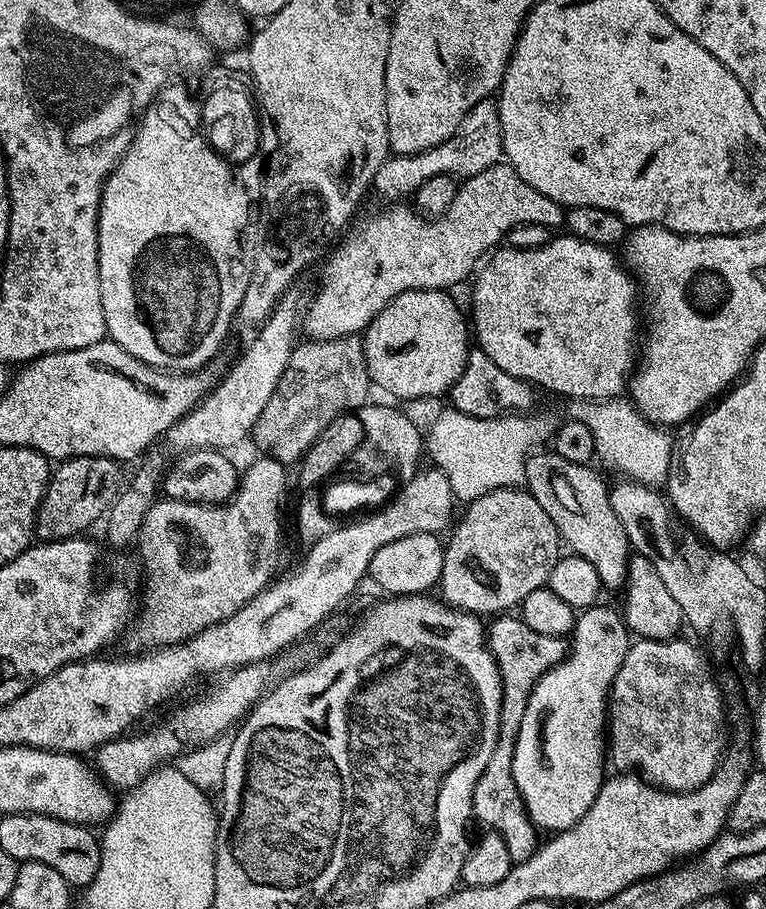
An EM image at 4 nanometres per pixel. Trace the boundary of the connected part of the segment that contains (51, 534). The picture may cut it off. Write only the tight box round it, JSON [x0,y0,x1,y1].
[35,456,122,540]

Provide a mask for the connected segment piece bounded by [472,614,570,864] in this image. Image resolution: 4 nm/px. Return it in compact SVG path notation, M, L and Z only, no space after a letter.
M500 614L493 624L486 628L486 643L496 659L502 682L502 714L500 715L500 733L494 746L494 754L490 754L490 762L486 762L486 770L482 770L482 778L478 778L478 786L472 791L472 814L481 820L485 829L496 832L506 842L506 850L510 850L513 862L521 864L534 854L538 847L538 829L528 817L524 808L524 800L518 794L514 782L514 746L518 738L518 730L522 722L522 714L526 710L526 702L530 698L537 678L551 670L568 655L569 641L562 636L537 634L530 630L519 615Z

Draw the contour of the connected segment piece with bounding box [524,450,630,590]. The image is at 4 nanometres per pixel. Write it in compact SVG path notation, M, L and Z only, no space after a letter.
M537 451L526 462L526 491L538 498L538 506L550 514L550 522L554 522L561 541L567 547L569 544L575 555L586 558L586 562L591 562L594 570L598 570L601 585L605 589L623 589L628 573L630 545L626 530L622 530L622 522L618 522L614 514L614 506L610 506L609 485L604 484L595 467L566 462L566 458L544 451Z

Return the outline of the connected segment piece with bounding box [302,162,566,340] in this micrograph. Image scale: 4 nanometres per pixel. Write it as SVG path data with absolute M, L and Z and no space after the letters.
M507 162L490 166L490 170L482 170L482 174L467 177L457 187L454 202L450 202L450 206L441 216L425 218L415 207L404 202L384 206L381 212L374 213L357 232L349 231L343 237L345 240L329 254L328 262L320 272L320 289L314 292L309 299L308 309L304 311L303 335L310 340L329 340L363 333L372 319L391 300L398 298L398 294L431 288L452 290L455 284L462 283L468 275L471 277L477 271L481 261L509 232L524 224L555 230L564 224L565 211L563 204L554 202L554 198L546 198L546 194L541 194L539 190L534 190L534 186L523 180Z

